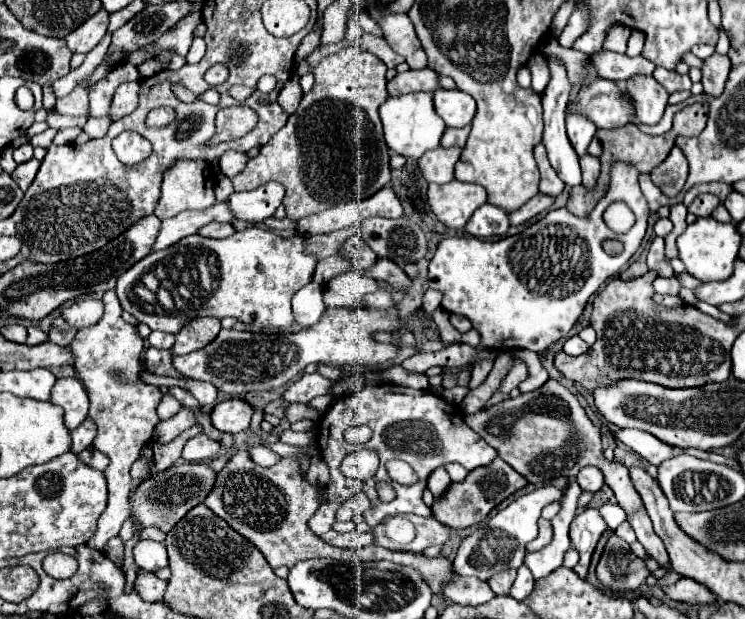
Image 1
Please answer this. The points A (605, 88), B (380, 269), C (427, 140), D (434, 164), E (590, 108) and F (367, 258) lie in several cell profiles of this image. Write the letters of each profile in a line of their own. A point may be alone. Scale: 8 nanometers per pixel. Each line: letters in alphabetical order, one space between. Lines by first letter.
A E
B
C
D
F

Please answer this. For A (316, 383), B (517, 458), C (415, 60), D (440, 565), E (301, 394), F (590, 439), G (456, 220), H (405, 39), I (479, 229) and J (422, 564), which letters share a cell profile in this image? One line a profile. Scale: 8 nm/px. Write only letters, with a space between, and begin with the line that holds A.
A E
B F
C H
D J
G
I

